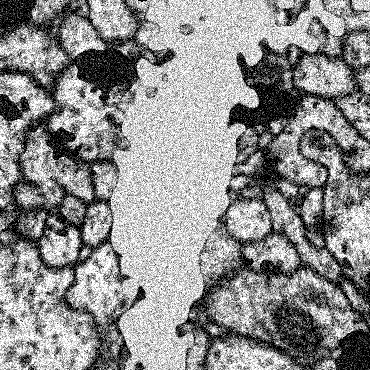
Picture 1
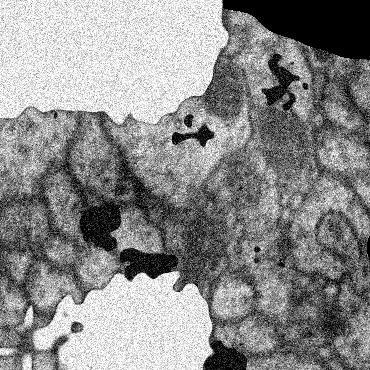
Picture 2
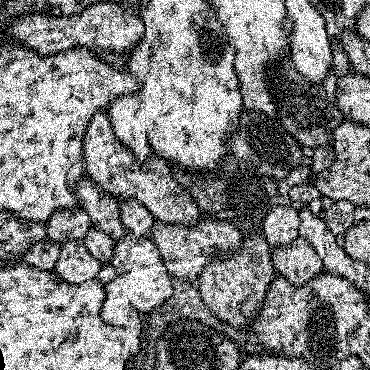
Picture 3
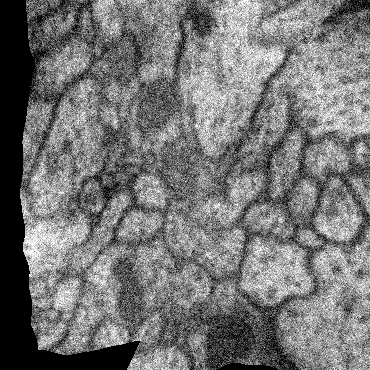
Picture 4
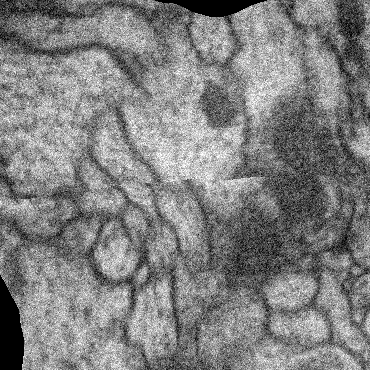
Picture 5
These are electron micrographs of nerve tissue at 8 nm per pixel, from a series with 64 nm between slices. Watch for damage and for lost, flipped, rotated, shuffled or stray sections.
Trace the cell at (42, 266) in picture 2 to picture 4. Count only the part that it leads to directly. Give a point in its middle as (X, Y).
(340, 216)

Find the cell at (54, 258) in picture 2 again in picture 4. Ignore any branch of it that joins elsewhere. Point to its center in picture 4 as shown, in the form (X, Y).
(301, 202)

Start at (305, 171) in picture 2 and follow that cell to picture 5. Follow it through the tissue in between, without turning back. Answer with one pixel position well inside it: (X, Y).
(304, 143)

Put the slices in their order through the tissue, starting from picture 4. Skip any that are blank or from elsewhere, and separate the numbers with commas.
4, 3, 5, 1, 2

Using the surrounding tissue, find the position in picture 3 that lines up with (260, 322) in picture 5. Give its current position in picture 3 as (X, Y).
(266, 255)

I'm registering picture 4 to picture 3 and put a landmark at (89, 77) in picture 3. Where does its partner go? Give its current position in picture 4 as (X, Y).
(312, 10)

